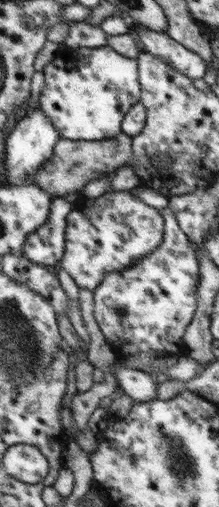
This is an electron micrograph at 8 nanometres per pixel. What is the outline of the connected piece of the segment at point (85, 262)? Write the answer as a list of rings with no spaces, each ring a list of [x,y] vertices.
[[[110,190],[103,196],[87,198],[80,209],[67,215],[65,250],[59,261],[67,283],[94,291],[108,273],[116,273],[152,253],[164,239],[161,210],[150,207],[130,190]]]

